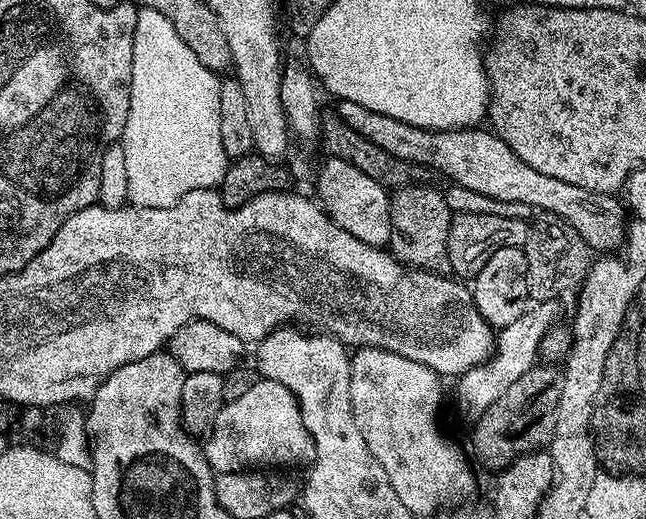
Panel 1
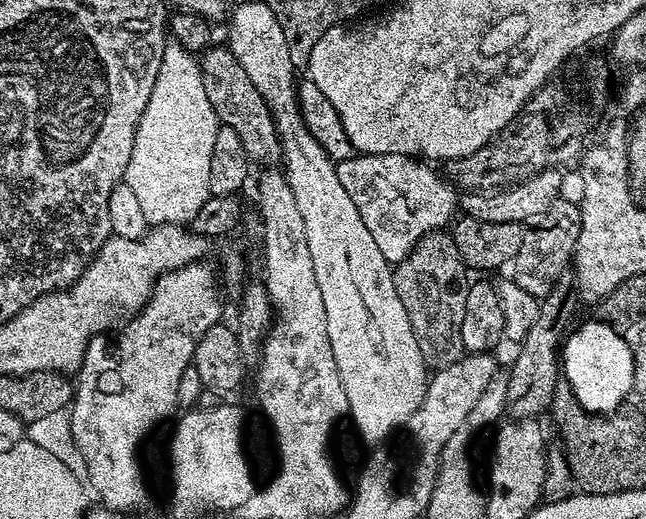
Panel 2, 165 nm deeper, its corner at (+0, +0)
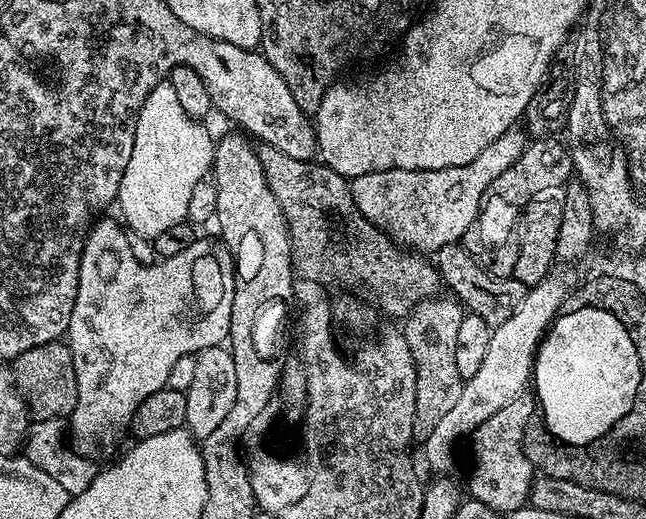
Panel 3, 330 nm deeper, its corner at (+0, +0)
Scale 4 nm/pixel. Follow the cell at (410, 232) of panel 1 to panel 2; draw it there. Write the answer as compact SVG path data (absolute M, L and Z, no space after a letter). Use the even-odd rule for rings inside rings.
M444 230L423 236L412 253L395 265L392 273L398 298L402 298L410 326L414 326L418 350L422 350L424 363L433 369L450 366L465 355L462 318L466 318L466 294L470 283L467 274L458 246L454 246L451 235Z

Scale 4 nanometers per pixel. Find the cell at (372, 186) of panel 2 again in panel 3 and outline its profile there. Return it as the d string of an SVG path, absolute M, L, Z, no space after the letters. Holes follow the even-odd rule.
M514 126L466 166L446 170L391 168L351 177L352 197L357 210L391 240L416 254L435 254L442 246L463 241L466 230L480 214L494 178L510 170L529 143L529 133Z

